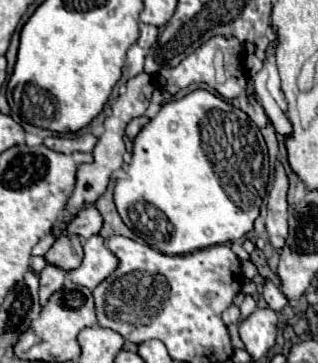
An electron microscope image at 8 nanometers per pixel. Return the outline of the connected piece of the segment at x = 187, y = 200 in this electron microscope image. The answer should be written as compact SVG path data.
M193 90L181 100L163 104L159 114L135 136L133 160L127 166L127 178L117 180L115 184L115 206L123 222L151 248L163 254L189 254L193 250L235 242L247 236L259 216L267 178L267 146L249 116L207 90Z

